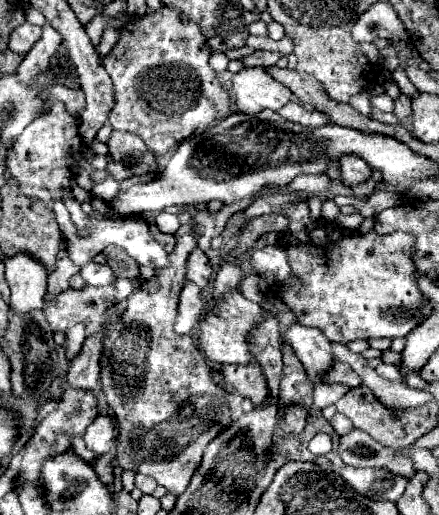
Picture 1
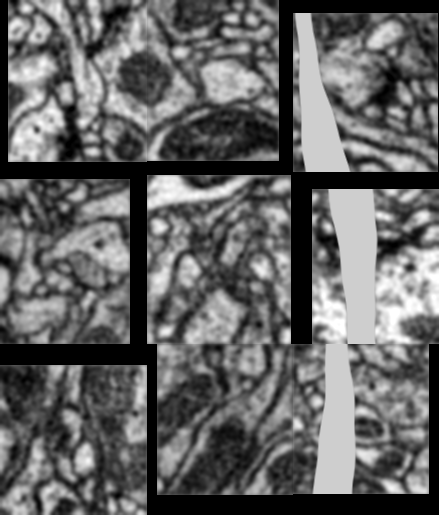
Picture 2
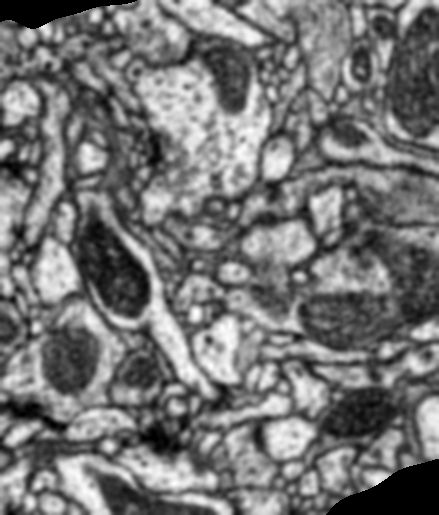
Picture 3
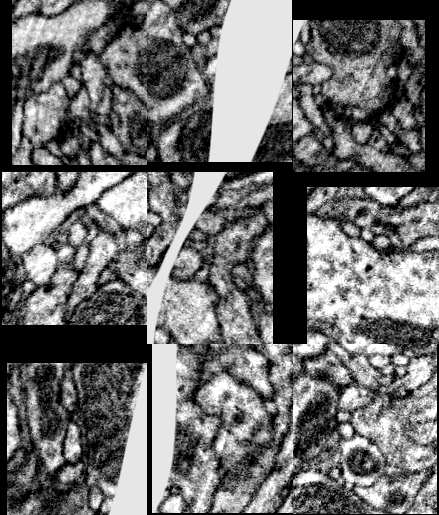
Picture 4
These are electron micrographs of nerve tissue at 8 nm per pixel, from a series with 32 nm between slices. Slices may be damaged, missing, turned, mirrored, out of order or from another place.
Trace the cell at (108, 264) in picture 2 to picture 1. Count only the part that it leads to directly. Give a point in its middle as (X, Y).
(134, 235)

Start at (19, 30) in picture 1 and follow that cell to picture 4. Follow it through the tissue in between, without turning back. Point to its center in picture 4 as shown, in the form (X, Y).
(25, 4)

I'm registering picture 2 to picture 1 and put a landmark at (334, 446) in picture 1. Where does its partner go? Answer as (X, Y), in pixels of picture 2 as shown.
(308, 426)

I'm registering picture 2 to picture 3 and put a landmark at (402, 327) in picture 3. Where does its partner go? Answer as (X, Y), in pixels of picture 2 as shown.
(93, 437)

